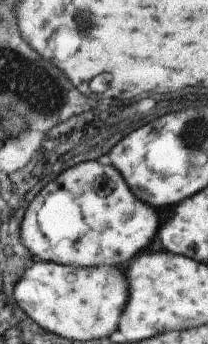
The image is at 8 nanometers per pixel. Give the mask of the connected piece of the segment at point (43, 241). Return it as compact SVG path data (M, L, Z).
M98 160L85 161L84 163L80 163L80 165L76 164L62 171L58 177L54 178L48 185L45 185L36 195L35 199L30 202L21 223L21 240L32 255L38 255L40 259L46 260L47 262L56 262L57 264L64 264L75 268L96 267L98 265L122 265L126 261L132 261L132 257L138 251L148 250L144 249L144 247L152 248L157 246L157 233L159 232L160 225L162 225L163 218L157 210L157 208L140 201L132 193L132 190L128 187L126 181L124 181L121 173L112 164L104 165Z

